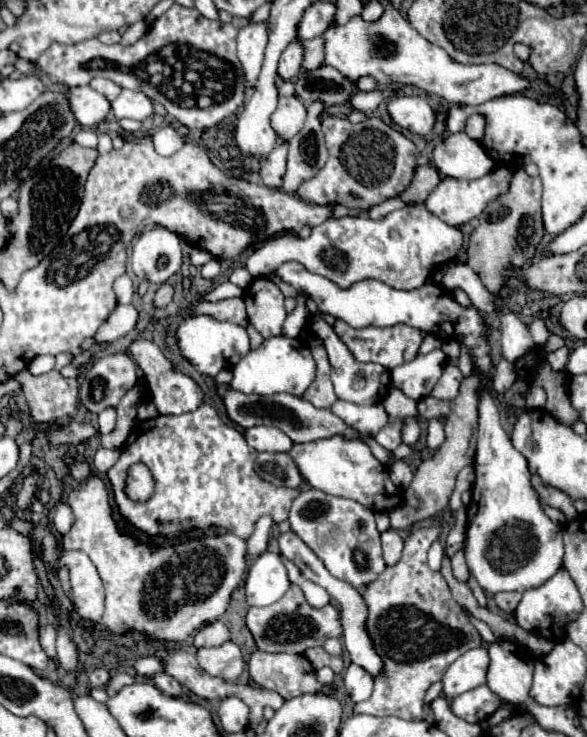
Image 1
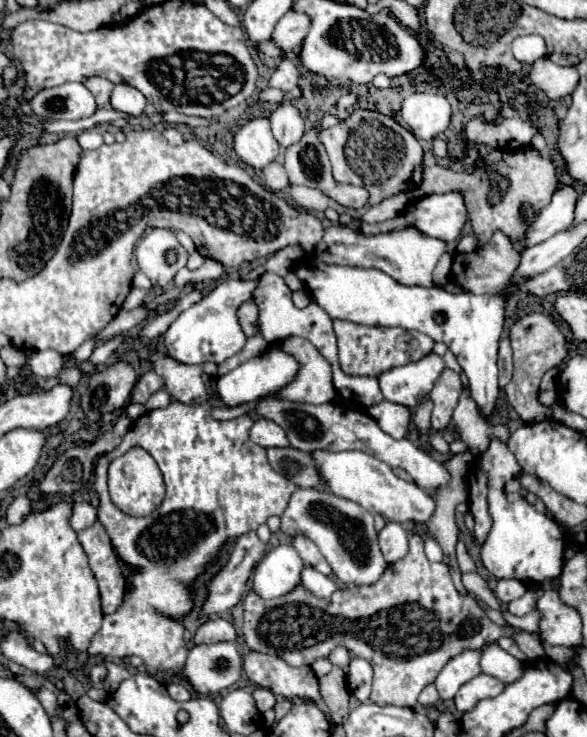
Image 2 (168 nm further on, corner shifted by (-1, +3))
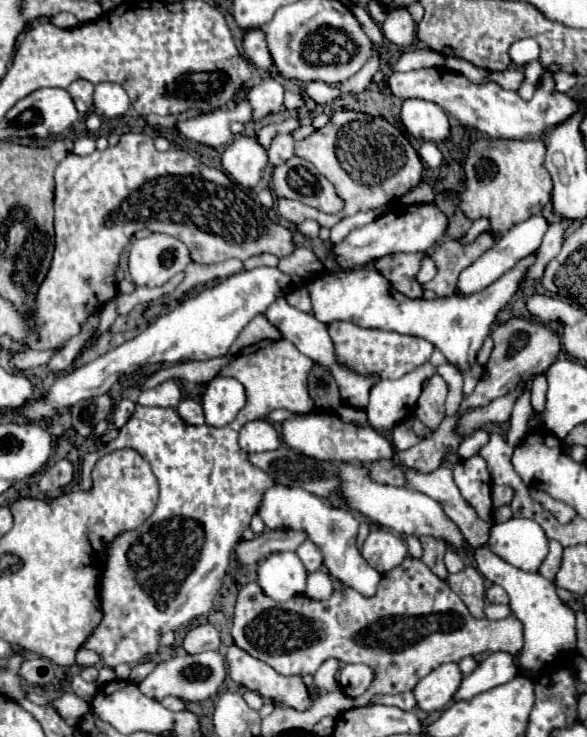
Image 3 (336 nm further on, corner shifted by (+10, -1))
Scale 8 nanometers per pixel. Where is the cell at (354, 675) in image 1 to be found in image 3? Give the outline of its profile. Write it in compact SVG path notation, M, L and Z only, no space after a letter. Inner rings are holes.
M359 663L359 665L343 665L339 671L339 687L349 697L359 697L365 693L373 679L373 669Z

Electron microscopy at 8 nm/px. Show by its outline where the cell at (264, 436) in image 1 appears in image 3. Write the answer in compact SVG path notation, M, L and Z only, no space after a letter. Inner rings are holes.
M257 419L257 421L249 421L247 425L243 425L243 429L239 431L239 445L247 453L261 453L261 451L277 449L281 441L269 421Z

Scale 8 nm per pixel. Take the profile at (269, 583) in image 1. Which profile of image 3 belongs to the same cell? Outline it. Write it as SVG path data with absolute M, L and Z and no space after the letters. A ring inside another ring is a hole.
M271 553L257 567L257 585L275 601L291 599L305 591L307 571L295 553Z

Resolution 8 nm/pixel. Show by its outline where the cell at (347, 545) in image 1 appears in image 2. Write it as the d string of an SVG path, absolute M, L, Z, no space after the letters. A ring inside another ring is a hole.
M312 487L296 489L284 513L280 515L280 529L290 537L304 535L312 539L320 549L320 553L326 557L334 575L344 583L372 585L380 579L380 575L388 567L378 547L372 513L368 513L354 501L336 497L330 491L320 491Z

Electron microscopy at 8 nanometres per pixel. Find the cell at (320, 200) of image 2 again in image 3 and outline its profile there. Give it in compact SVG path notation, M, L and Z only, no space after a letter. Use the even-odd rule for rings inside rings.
M339 111L331 121L317 129L313 135L295 143L295 153L311 163L317 163L321 175L325 175L337 189L345 207L337 215L325 215L301 201L277 199L277 211L287 221L299 225L305 219L315 219L321 227L333 227L343 217L355 215L357 211L369 211L389 205L393 199L409 193L423 173L423 163L407 137L383 117L371 117L357 111Z

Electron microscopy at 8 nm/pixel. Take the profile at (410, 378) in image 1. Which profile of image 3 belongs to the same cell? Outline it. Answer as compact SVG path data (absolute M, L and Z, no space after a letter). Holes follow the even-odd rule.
M425 363L399 379L379 379L371 387L371 399L365 409L375 429L389 429L407 419L419 399L423 383L435 375L435 367Z

